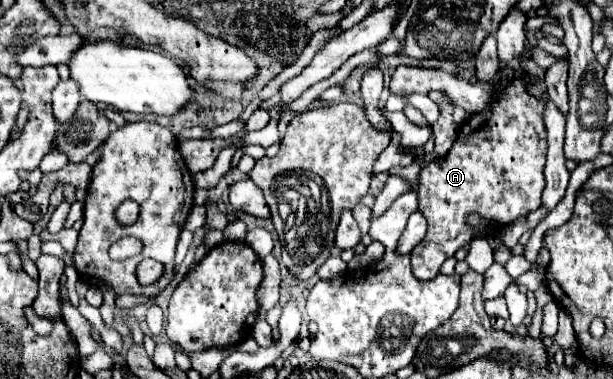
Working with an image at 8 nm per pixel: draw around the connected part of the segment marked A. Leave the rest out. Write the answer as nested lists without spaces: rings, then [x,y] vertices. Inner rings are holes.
[[[518,72],[510,86],[490,100],[484,112],[472,114],[466,124],[460,128],[458,140],[450,148],[450,152],[440,162],[430,162],[422,168],[418,178],[418,198],[420,212],[428,220],[428,234],[424,240],[412,250],[412,272],[420,280],[432,280],[438,276],[440,266],[446,258],[454,256],[466,242],[470,242],[476,234],[466,224],[466,216],[476,212],[490,222],[492,228],[502,228],[506,224],[516,222],[518,218],[530,214],[532,210],[542,206],[542,190],[544,190],[544,162],[546,162],[546,130],[542,122],[546,104],[532,98],[526,92],[526,78]]]

